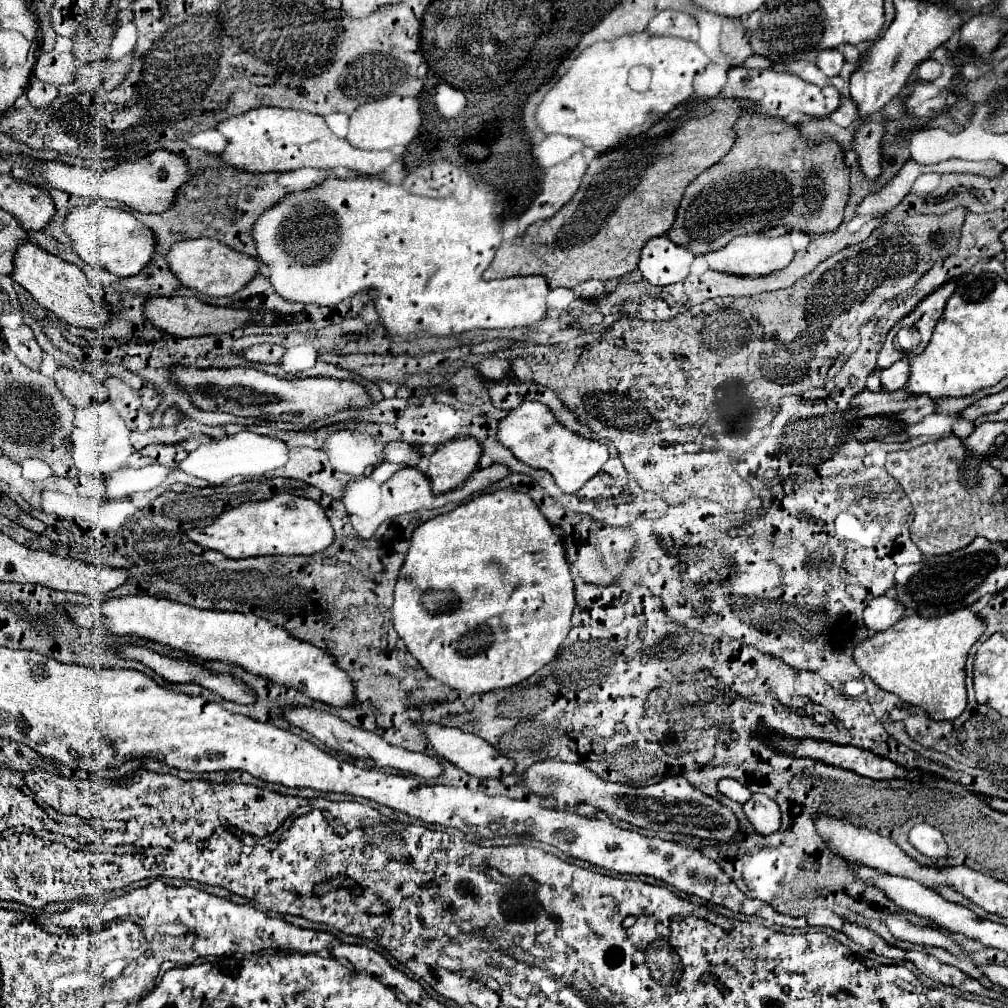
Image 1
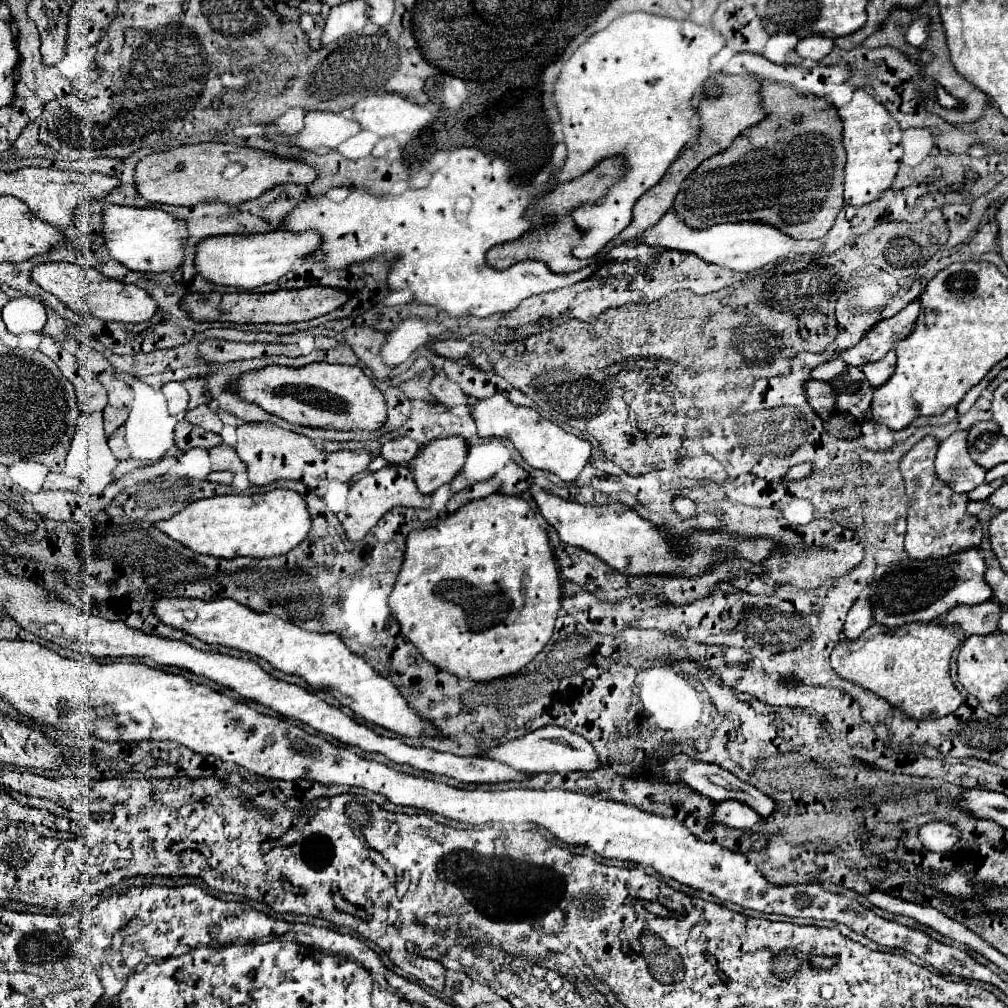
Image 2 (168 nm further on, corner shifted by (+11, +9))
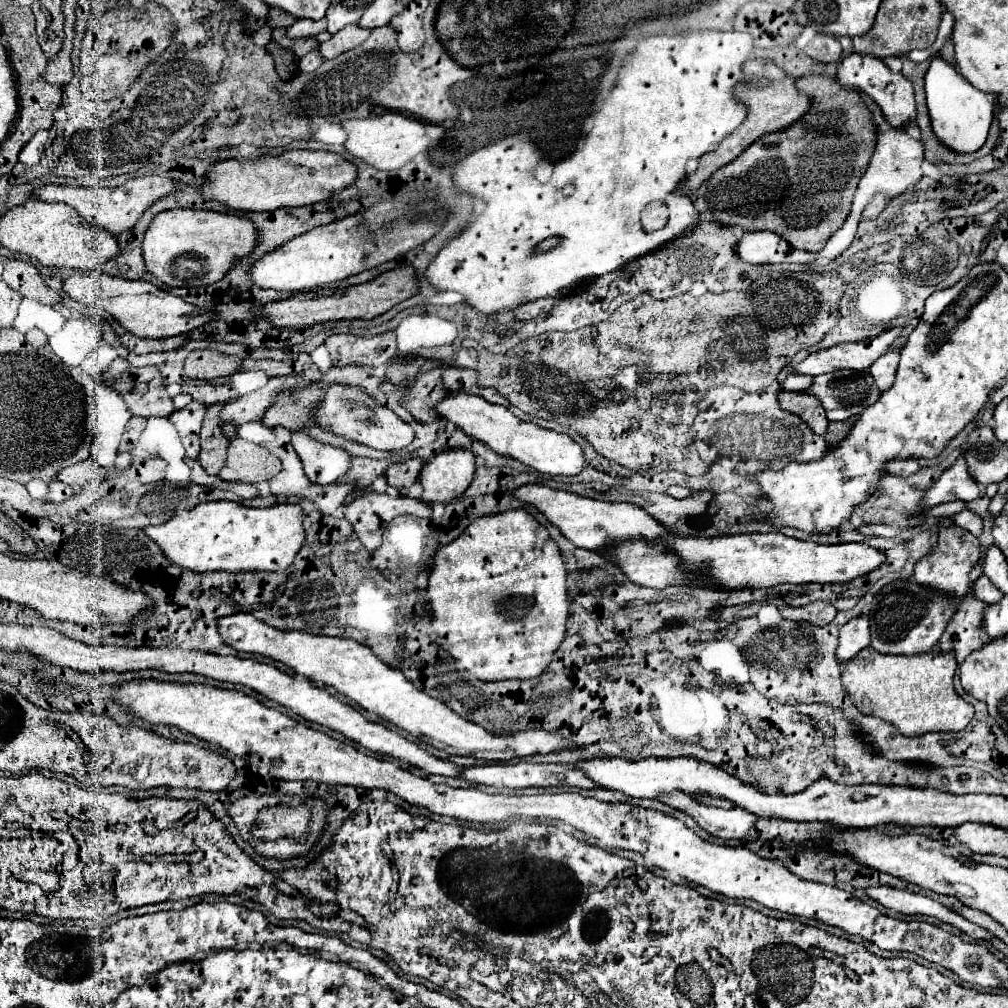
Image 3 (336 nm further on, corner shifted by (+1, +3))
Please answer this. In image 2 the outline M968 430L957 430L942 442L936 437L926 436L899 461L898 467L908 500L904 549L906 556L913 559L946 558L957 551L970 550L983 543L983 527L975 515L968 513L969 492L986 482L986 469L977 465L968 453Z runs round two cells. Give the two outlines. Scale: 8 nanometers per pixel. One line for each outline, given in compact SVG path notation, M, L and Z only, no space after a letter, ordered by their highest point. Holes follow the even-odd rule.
M957 430L947 439L940 442L934 461L935 471L939 479L947 483L951 489L959 493L967 493L986 482L986 469L977 465L968 453L968 430Z
M926 436L899 461L898 467L908 500L904 549L913 559L946 558L957 551L970 550L983 543L983 527L975 515L968 513L969 494L951 489L936 474L935 458L940 441Z

